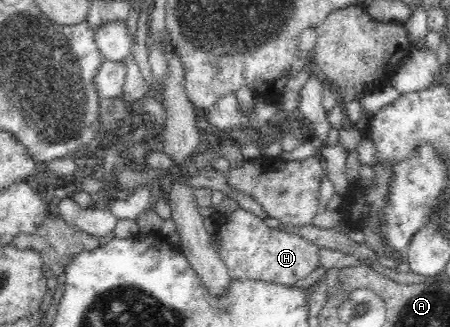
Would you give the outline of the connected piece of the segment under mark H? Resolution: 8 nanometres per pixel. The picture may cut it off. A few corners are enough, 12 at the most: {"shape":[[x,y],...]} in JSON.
{"shape":[[241,207],[213,219],[234,281],[292,287],[317,244]]}

